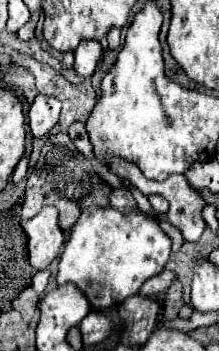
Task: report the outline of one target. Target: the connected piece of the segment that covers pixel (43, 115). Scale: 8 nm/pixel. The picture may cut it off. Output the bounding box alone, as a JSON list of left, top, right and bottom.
[29,94,61,138]

